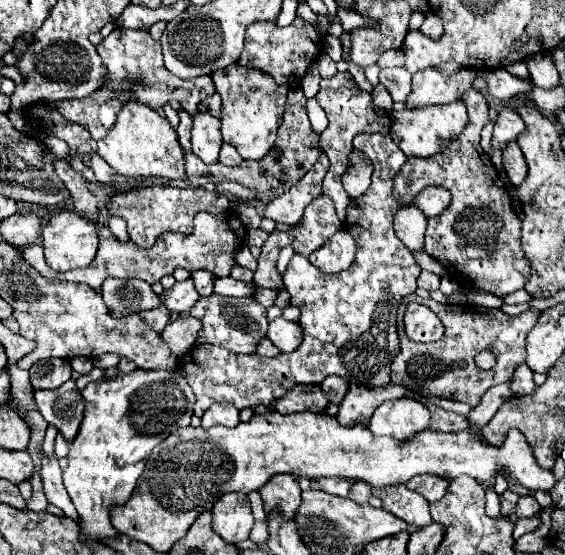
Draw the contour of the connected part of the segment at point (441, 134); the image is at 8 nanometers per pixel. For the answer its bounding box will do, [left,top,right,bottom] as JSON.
[390,100,468,158]

